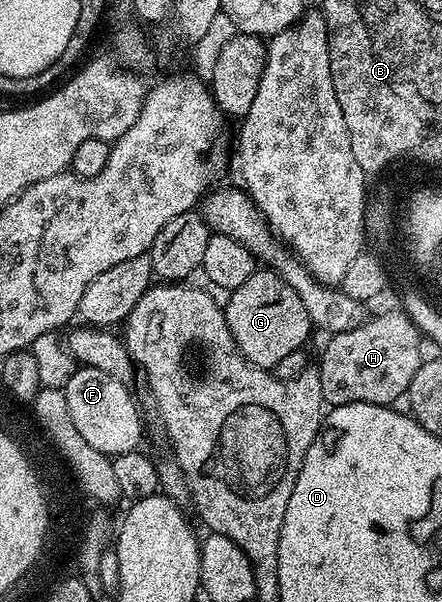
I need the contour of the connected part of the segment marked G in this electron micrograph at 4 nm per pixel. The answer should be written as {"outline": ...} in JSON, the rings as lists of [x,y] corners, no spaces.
{"outline":[[[257,268],[250,276],[250,280],[238,284],[238,288],[231,291],[227,298],[228,302],[223,303],[226,324],[238,344],[242,356],[250,364],[273,368],[290,352],[303,347],[308,333],[313,333],[314,327],[306,312],[306,304],[302,304],[302,296],[298,296],[298,292],[294,292],[294,288],[290,288],[290,284],[286,284],[286,280],[282,280],[282,276],[278,276],[271,268]]]}

